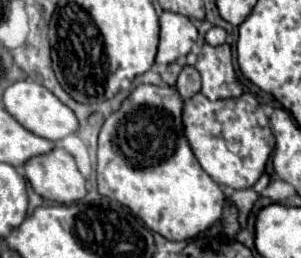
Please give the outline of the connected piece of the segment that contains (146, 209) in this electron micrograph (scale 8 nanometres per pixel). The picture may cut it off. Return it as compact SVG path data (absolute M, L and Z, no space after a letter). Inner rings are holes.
M140 84L140 86L136 86L136 88L130 92L130 96L122 102L120 110L112 112L112 114L106 118L106 122L104 122L102 130L100 130L100 136L98 136L98 190L100 190L100 194L104 194L104 196L108 196L108 198L112 198L112 200L116 200L116 202L128 206L150 230L162 234L162 236L168 238L168 240L192 240L192 238L198 236L200 232L204 232L204 230L208 230L210 226L214 226L216 222L220 222L222 212L224 212L224 204L226 204L226 196L222 194L222 188L200 168L200 164L198 164L198 160L196 160L196 156L194 156L194 152L192 152L192 148L190 148L190 144L188 144L188 138L184 136L184 126L182 126L182 102L184 102L184 100L178 96L178 92L176 92L174 86Z

